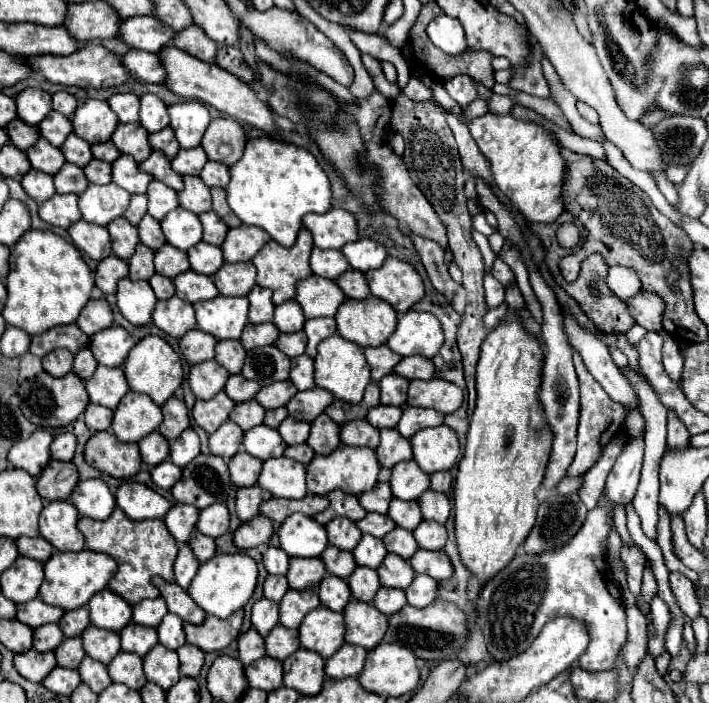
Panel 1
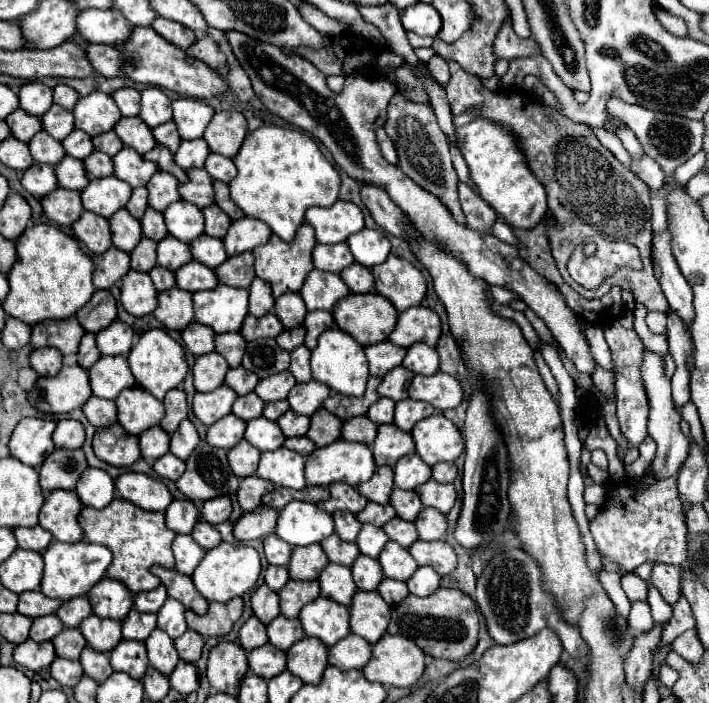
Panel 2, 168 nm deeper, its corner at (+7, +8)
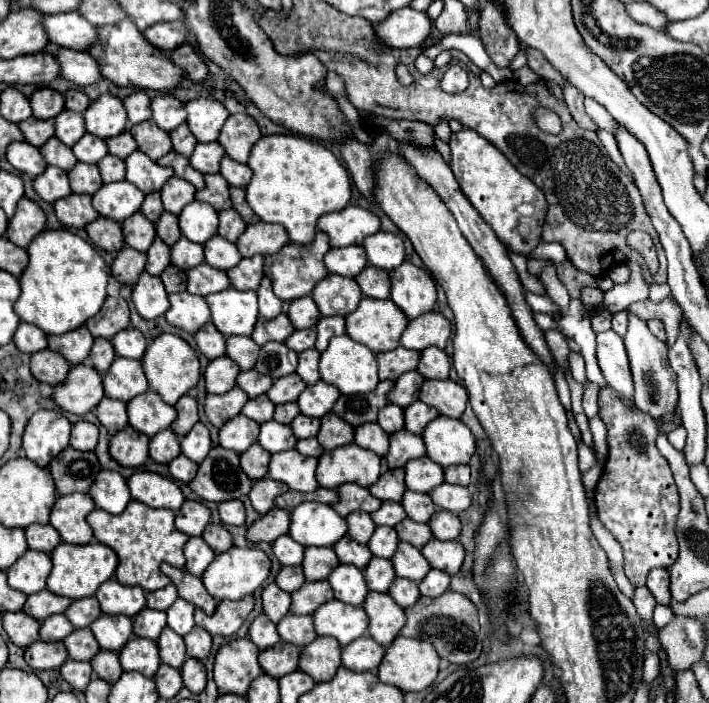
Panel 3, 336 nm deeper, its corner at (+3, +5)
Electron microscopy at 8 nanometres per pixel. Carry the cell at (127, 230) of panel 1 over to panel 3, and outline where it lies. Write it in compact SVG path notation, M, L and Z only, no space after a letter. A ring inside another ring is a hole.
M141 212L129 216L123 222L123 234L125 234L125 244L139 250L139 252L147 252L151 242L155 240L155 224L149 222Z

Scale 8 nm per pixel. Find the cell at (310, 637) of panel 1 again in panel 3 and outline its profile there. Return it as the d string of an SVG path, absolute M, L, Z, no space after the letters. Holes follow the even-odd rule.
M337 600L319 606L313 614L313 620L317 636L341 634L341 646L347 646L349 642L361 638L369 626L369 618L363 608Z

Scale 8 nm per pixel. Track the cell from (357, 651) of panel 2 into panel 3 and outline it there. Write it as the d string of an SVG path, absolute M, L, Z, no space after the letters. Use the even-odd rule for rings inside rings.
M361 636L355 642L347 644L341 652L341 660L345 668L351 668L355 672L365 670L377 670L385 656L385 648L379 646L371 636Z

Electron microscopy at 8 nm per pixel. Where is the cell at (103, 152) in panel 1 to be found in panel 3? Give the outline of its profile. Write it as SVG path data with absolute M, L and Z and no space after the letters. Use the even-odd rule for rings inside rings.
M125 130L119 136L107 138L107 146L109 146L109 154L113 154L113 156L117 156L121 160L125 160L131 152L137 150L137 142L133 140L133 136L131 136L129 130Z

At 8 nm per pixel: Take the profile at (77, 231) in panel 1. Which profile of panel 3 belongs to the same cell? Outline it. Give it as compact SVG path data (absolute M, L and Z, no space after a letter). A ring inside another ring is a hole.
M99 216L95 222L91 222L87 228L87 234L91 238L91 242L107 252L115 252L121 250L125 246L125 238L123 238L123 228L117 220L111 218L103 218Z

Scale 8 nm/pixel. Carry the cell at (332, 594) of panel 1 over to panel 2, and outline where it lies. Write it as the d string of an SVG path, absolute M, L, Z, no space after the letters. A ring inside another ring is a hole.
M329 563L317 581L321 587L321 597L333 599L341 605L349 605L355 589L357 589L353 579L351 579L351 569L345 565Z

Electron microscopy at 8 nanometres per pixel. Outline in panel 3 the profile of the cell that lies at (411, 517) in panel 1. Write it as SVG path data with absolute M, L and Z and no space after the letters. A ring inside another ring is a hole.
M407 490L401 504L403 504L407 516L415 522L429 522L429 518L435 512L435 504L431 502L429 494L419 494L419 492Z

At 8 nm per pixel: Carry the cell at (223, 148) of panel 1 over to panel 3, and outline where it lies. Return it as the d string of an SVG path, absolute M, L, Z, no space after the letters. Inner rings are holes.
M233 114L227 118L219 134L219 144L225 148L227 156L245 164L253 144L261 138L257 122L249 114Z

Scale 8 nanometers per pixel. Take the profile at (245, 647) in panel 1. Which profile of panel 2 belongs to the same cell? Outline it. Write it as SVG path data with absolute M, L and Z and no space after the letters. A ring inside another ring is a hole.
M253 615L245 621L245 625L239 629L239 645L243 645L245 651L257 649L267 643L267 631L265 625Z

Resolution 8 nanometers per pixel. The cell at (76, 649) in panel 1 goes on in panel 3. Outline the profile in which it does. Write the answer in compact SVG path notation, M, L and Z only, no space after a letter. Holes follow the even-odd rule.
M89 628L73 630L73 634L67 636L63 642L65 642L65 646L69 650L69 656L73 660L85 660L85 662L89 662L101 650Z

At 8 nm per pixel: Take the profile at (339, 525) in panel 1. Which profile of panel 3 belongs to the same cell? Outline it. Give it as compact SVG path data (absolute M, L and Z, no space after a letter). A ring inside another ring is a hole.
M357 510L357 512L351 512L347 516L347 522L349 522L349 536L361 544L367 544L371 534L375 532L375 522L371 520L371 514L363 512L363 510Z

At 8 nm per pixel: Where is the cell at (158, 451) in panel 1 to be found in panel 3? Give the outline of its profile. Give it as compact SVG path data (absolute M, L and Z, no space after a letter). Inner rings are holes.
M161 430L159 434L155 434L149 442L149 456L155 462L161 464L169 464L173 458L177 458L181 454L181 446L179 446L179 438L173 430Z

